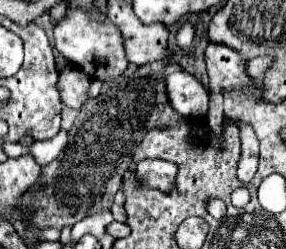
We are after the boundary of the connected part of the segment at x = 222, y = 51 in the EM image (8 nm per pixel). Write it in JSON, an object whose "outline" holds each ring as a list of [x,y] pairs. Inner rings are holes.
{"outline":[[[209,44],[205,50],[205,64],[209,74],[211,94],[223,94],[229,88],[247,90],[253,82],[245,76],[245,60],[225,46]]]}

